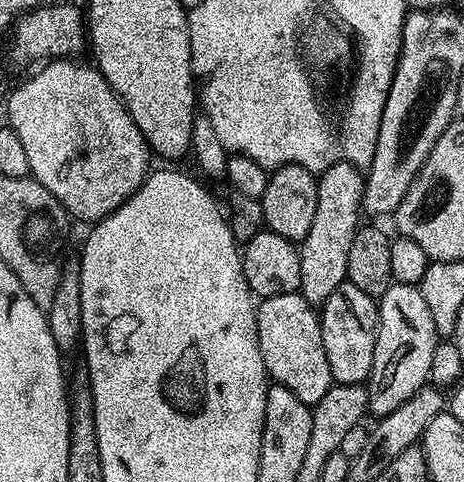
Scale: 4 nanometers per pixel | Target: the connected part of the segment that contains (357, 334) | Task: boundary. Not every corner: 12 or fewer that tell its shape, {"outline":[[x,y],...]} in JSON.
{"outline":[[342,282],[319,308],[333,384],[367,384],[378,303]]}

